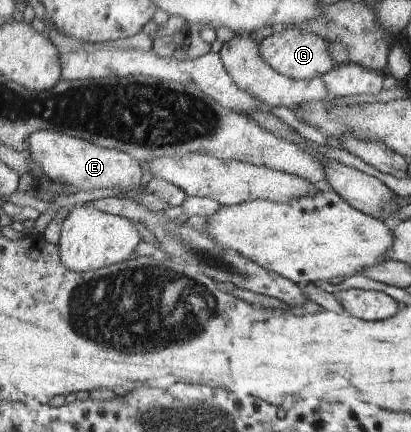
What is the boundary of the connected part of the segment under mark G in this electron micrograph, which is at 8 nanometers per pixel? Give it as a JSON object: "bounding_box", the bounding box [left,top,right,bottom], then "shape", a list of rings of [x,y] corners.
{"bounding_box":[261,27,333,80],"shape":[[[297,27],[277,28],[270,36],[261,41],[261,53],[267,63],[286,76],[308,80],[323,75],[333,67],[331,57],[327,53],[327,41],[314,32],[301,33]]]}

